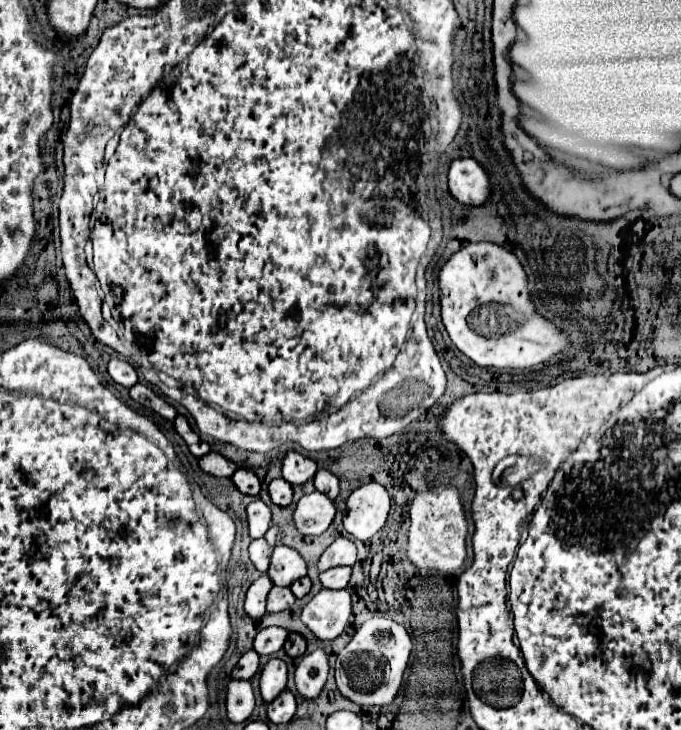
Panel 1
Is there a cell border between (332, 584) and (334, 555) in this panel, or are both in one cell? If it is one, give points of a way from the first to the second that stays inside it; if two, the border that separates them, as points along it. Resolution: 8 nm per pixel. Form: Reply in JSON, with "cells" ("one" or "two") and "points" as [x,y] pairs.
{"cells":"two","points":[[320,573],[326,572],[331,568],[335,569],[338,567],[351,567]]}

